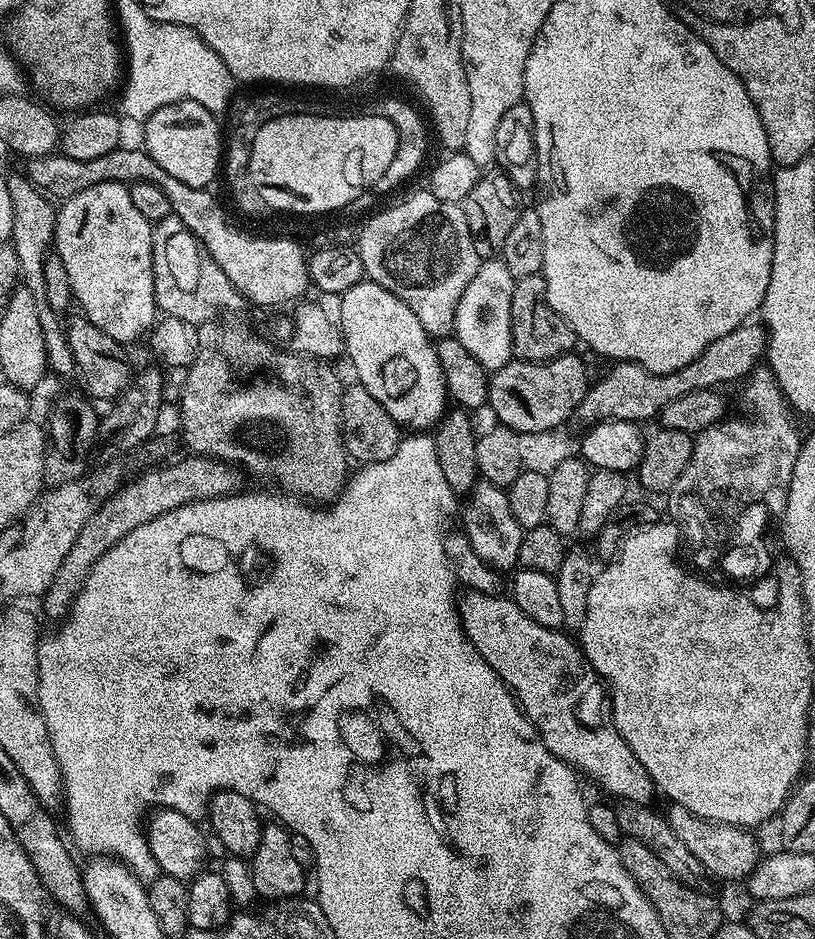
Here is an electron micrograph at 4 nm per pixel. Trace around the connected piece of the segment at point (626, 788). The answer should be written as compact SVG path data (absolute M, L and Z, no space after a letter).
M465 591L458 600L458 624L463 628L465 636L470 638L474 651L482 654L482 658L486 658L489 668L493 668L498 678L502 678L505 688L512 689L512 695L520 709L524 711L524 715L528 717L528 722L536 728L536 734L545 746L550 750L550 754L554 754L563 764L567 764L569 769L575 770L577 773L589 776L594 783L600 788L605 788L615 799L620 802L631 802L633 804L651 805L653 803L652 796L657 795L655 784L653 784L650 774L646 774L646 766L642 766L642 762L638 762L638 758L634 758L634 750L630 750L630 746L626 746L626 742L622 738L622 734L618 734L618 726L614 726L614 718L612 717L612 698L609 689L606 687L605 681L597 674L592 663L584 656L584 649L580 647L575 639L572 640L563 631L555 628L547 628L546 626L538 626L538 622L534 622L526 614L522 614L522 610L507 595L482 594L481 592Z

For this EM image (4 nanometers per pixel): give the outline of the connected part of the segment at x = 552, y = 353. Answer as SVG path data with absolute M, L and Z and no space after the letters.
M543 275L522 276L516 280L514 294L510 298L510 322L512 323L512 355L517 360L553 360L567 356L578 344L575 330L550 306L546 298L546 282Z

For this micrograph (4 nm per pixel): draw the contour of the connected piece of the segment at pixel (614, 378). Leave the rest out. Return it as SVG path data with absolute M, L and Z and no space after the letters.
M760 322L739 324L730 334L710 342L694 362L686 362L673 372L658 374L646 370L640 364L616 362L605 371L601 380L589 387L588 393L576 408L575 419L581 420L584 426L599 424L601 420L631 420L641 422L659 417L661 410L682 395L691 391L719 389L720 384L732 384L735 380L743 381L753 368L765 359L768 351L768 333Z

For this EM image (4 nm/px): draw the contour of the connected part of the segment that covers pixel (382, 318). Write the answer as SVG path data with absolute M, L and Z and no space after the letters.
M370 279L359 280L350 290L346 290L338 300L340 316L338 325L344 340L346 359L352 363L356 371L355 379L361 384L382 407L394 422L404 430L432 430L440 423L444 413L449 411L450 397L442 366L439 365L438 354L433 337L414 318L414 310L406 306L390 290L378 286Z

